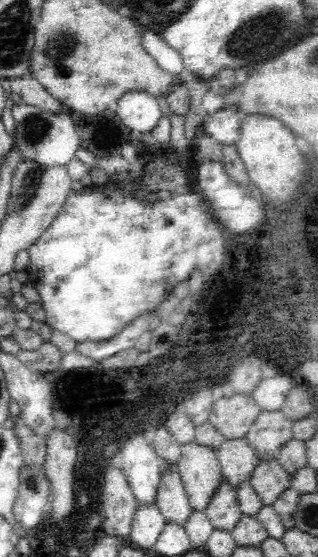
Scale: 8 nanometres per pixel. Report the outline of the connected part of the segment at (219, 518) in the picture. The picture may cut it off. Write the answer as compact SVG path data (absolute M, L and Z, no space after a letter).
M226 480L220 482L211 496L211 502L205 513L216 529L231 532L243 516L234 486L228 484Z

